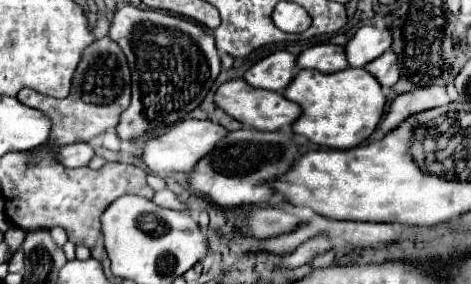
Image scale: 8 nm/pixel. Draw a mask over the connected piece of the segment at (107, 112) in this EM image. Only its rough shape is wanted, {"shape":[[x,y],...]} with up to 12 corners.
{"shape":[[93,41],[71,93],[17,99],[51,119],[47,147],[113,129],[129,107],[131,75],[121,47]]}

